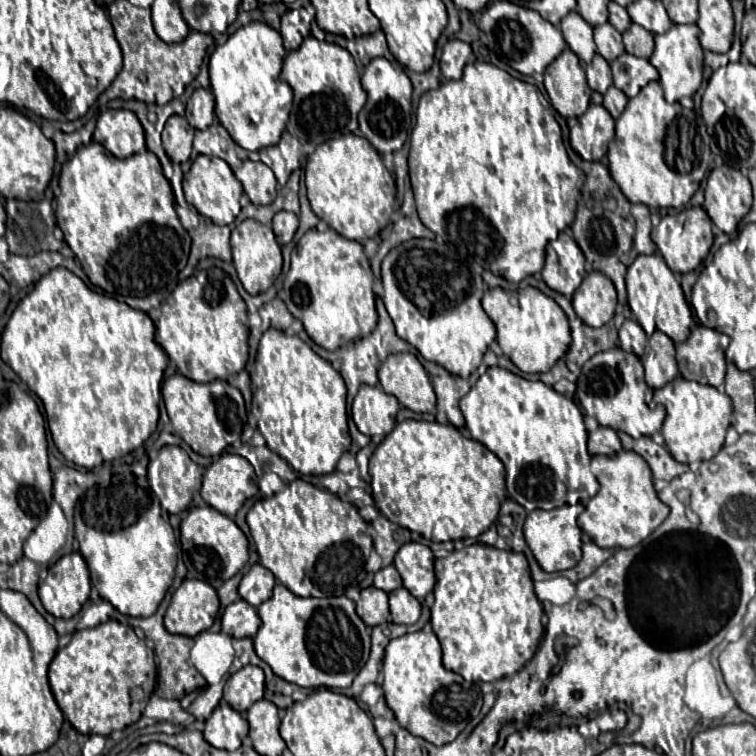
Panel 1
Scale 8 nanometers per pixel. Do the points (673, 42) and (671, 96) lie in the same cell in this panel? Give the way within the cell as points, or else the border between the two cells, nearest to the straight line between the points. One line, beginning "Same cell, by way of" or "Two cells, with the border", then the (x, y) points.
Same cell, by way of (675, 78)

